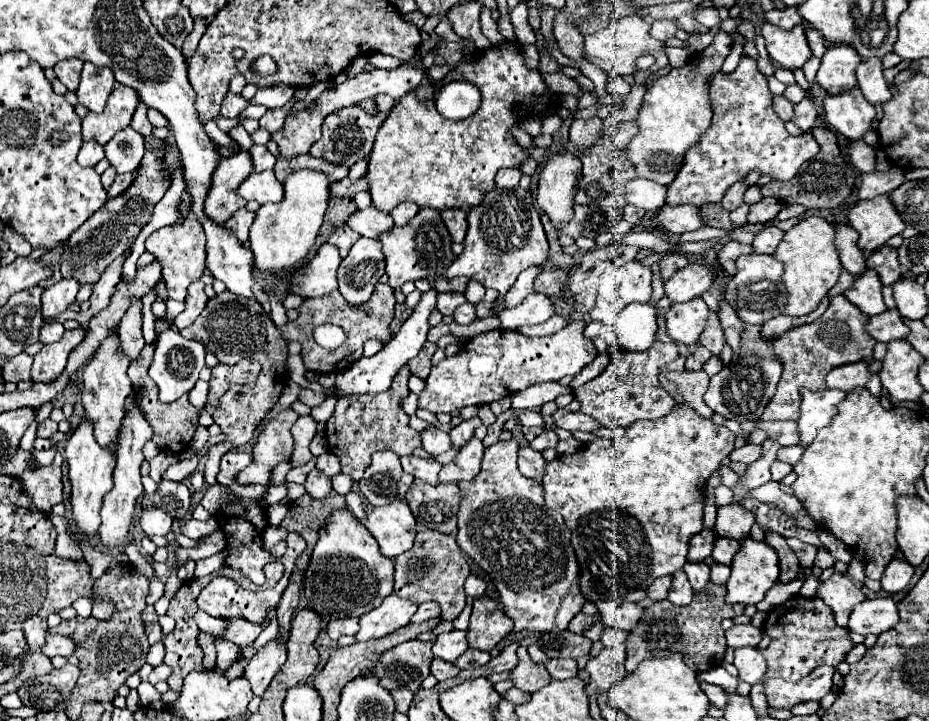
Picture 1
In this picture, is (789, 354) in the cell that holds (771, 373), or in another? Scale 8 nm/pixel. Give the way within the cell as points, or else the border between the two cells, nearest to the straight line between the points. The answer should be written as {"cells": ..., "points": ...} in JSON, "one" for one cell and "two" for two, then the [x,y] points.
{"cells":"two","points":[[760,420],[765,407],[767,407],[769,401],[771,401],[776,393],[783,372],[782,361],[774,354],[772,340]]}

